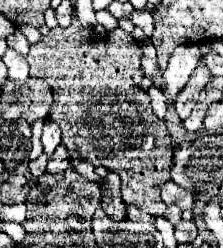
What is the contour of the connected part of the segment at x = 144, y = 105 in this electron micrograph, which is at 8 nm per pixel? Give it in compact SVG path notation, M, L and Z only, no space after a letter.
M75 20L69 28L57 26L49 30L47 36L41 36L41 40L31 46L27 62L31 66L31 76L47 80L55 94L49 118L61 126L61 144L65 144L69 154L77 154L93 166L107 166L115 172L135 172L129 176L129 196L123 196L123 200L148 214L163 216L167 204L161 200L159 190L171 180L169 166L173 158L173 144L165 122L153 114L149 96L131 80L131 74L141 64L141 54L141 44L121 28L97 34L95 30L81 30Z

